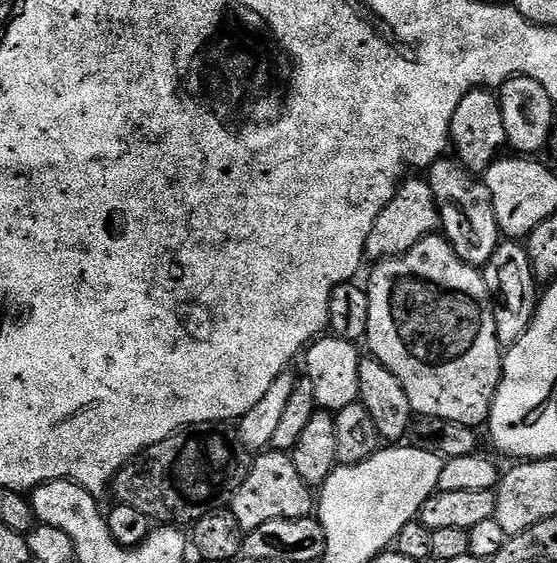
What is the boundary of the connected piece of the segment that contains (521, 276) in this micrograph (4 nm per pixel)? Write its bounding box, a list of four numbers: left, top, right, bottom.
[484,241,540,349]

